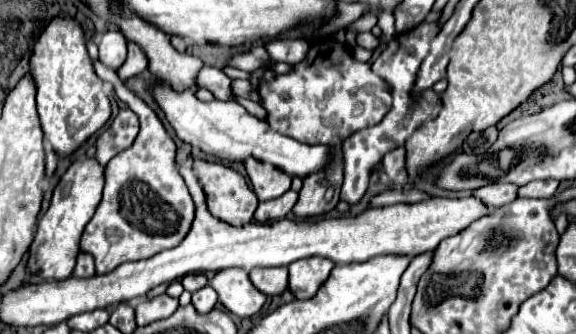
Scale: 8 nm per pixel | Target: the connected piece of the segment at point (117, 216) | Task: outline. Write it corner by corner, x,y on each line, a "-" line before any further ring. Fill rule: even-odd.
94,60
94,70
104,82
112,82
114,94
140,118
140,134
134,144
114,156
106,166
106,184
96,214
86,224
80,250
94,256
96,274
108,274
124,262
138,262
162,250
170,250
182,242
194,220
194,202
176,168
176,144
168,136
156,112
138,98
114,70

